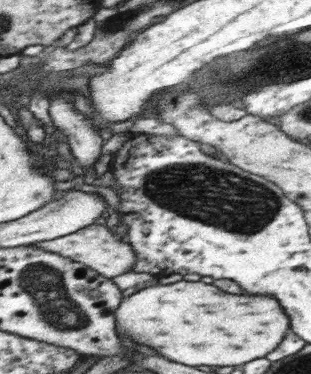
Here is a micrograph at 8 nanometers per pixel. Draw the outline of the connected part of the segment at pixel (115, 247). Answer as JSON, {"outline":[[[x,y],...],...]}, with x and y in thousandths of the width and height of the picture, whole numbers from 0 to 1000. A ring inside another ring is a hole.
{"outline":[[[293,599],[241,615],[241,623],[225,623],[174,642],[119,647],[103,658],[135,663],[145,671],[177,674],[183,682],[212,684],[254,703],[270,703],[280,714],[302,717],[318,735],[344,738],[357,746],[367,746],[376,735],[418,727],[431,719],[434,701],[441,701],[431,663],[402,642],[376,642],[341,602],[322,599]]]}

